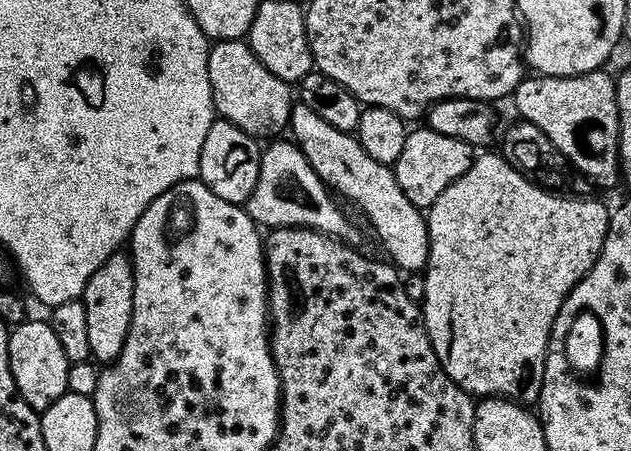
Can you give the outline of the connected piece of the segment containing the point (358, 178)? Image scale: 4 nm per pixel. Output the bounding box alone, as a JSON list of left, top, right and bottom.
[287,101,429,272]

